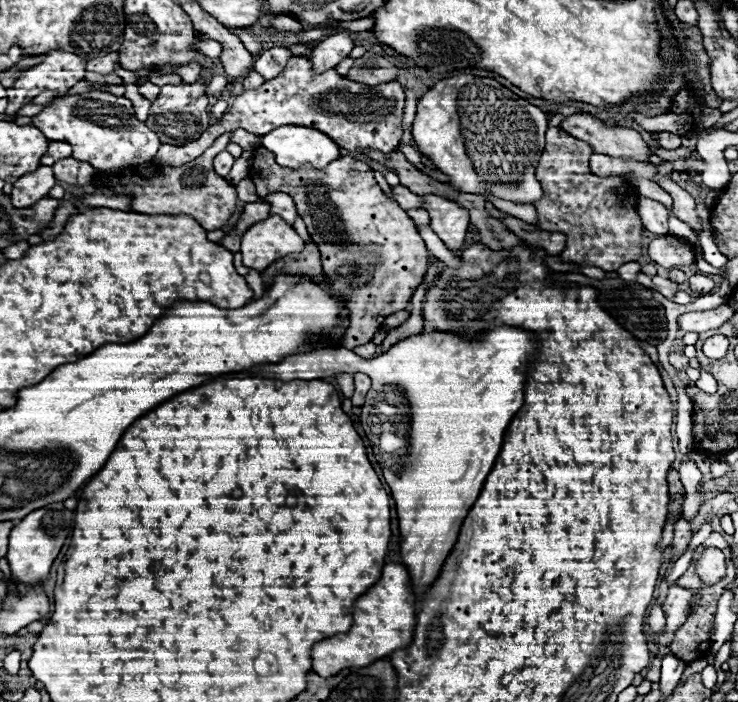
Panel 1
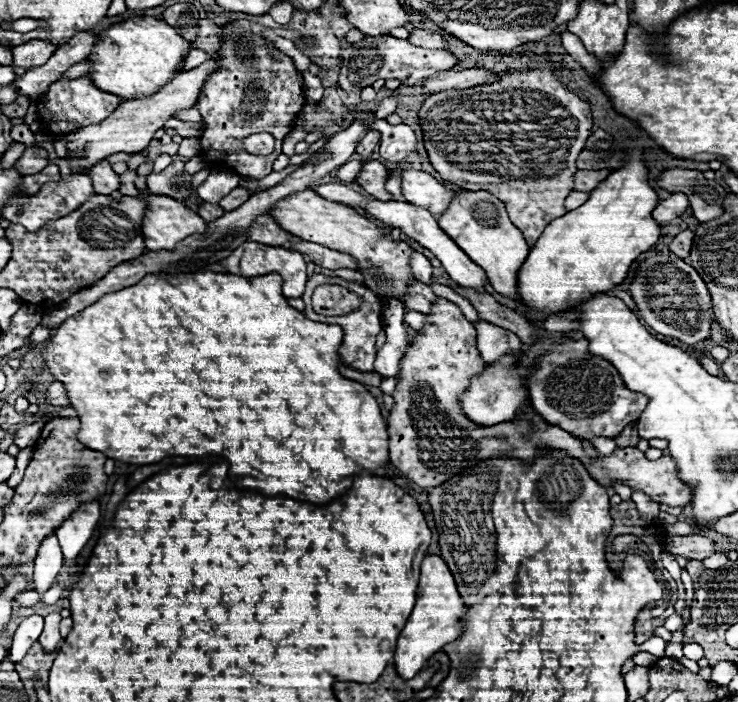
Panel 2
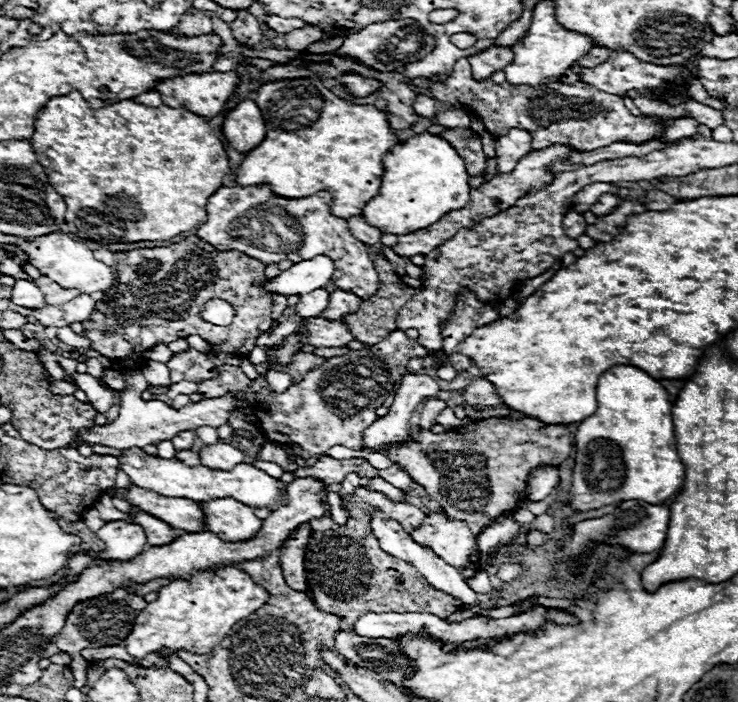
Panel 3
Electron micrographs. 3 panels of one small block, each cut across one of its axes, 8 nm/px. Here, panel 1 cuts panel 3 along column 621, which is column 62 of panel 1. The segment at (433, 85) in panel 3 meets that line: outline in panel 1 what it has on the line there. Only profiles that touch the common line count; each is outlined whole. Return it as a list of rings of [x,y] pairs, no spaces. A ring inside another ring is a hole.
[[[100,90],[86,94],[56,96],[42,108],[40,114],[32,116],[32,126],[42,130],[48,140],[72,144],[74,148],[72,156],[76,160],[88,162],[96,170],[104,172],[134,168],[138,164],[150,162],[160,148],[158,136],[134,116],[134,108],[128,98]]]

